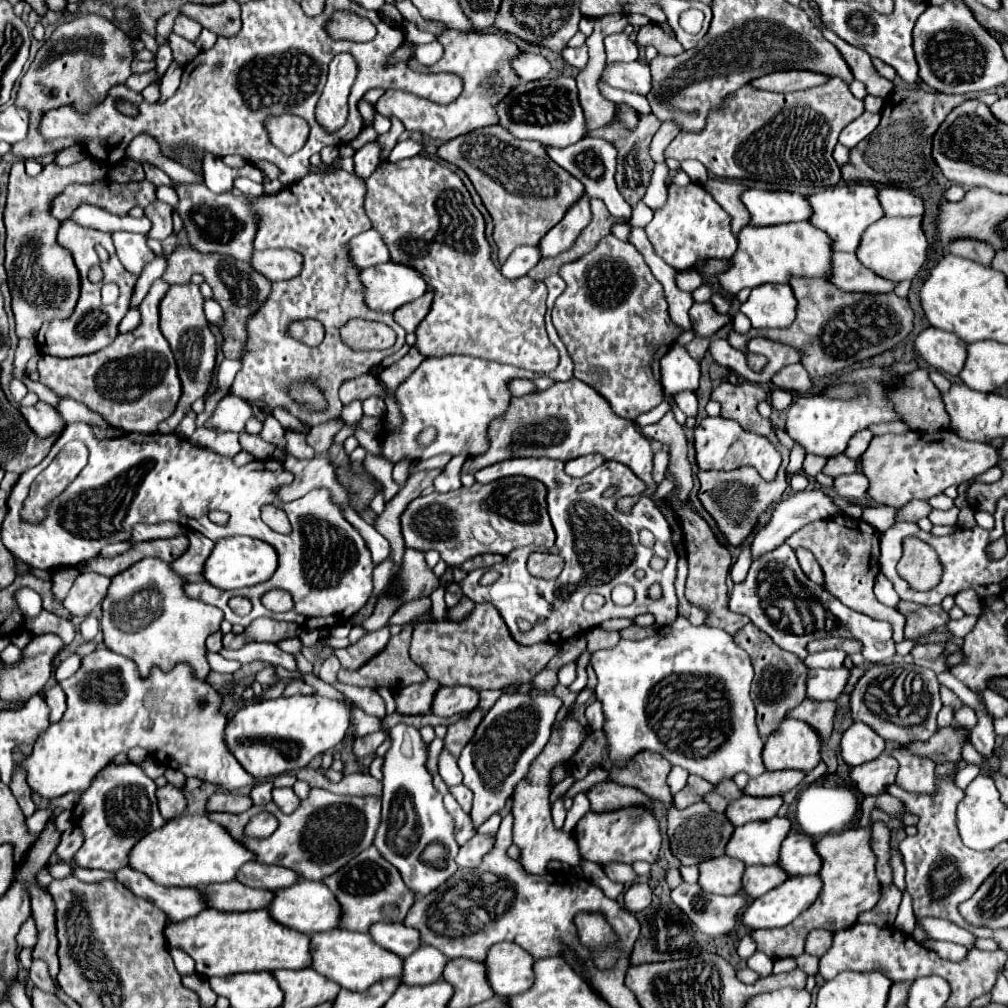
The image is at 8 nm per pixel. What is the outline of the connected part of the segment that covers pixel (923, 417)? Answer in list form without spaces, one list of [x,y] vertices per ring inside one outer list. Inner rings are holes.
[[[927,369],[907,375],[905,387],[893,391],[893,401],[903,421],[917,433],[937,433],[949,427],[949,415]]]

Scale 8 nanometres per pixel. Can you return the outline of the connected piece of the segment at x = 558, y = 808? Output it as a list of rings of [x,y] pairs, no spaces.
[[[559,795],[555,801],[553,801],[553,823],[555,823],[555,829],[561,829],[563,827],[563,821],[565,821],[565,815],[567,815],[567,809],[565,809],[565,803],[563,803],[563,795]]]

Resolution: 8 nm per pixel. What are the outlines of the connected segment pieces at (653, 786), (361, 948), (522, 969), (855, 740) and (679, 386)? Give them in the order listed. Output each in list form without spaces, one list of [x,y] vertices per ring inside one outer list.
[[[641,751],[625,771],[609,771],[609,777],[619,785],[629,785],[645,795],[661,801],[661,803],[673,803],[673,795],[667,785],[667,775],[671,771],[671,763],[657,753]]]
[[[349,929],[315,933],[311,937],[311,955],[313,955],[311,967],[317,973],[339,983],[343,989],[351,989],[351,991],[365,991],[381,979],[403,975],[403,959],[377,945],[369,933],[357,933]]]
[[[497,943],[489,949],[485,965],[491,987],[497,995],[519,995],[531,989],[535,959],[517,943]]]
[[[855,721],[841,739],[841,757],[849,765],[861,765],[877,759],[885,751],[887,743],[869,725]]]
[[[675,343],[669,355],[661,359],[661,383],[667,393],[697,391],[699,387],[699,361],[695,361],[685,345]]]

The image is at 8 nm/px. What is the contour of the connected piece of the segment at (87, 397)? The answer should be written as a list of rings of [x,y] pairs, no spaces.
[[[155,279],[139,305],[141,325],[129,333],[117,335],[117,339],[109,347],[97,351],[97,355],[85,355],[81,359],[53,359],[51,355],[41,355],[39,381],[61,397],[89,405],[113,427],[129,433],[155,433],[157,425],[175,411],[177,399],[181,397],[177,365],[159,329],[159,303],[167,291],[169,283]]]

